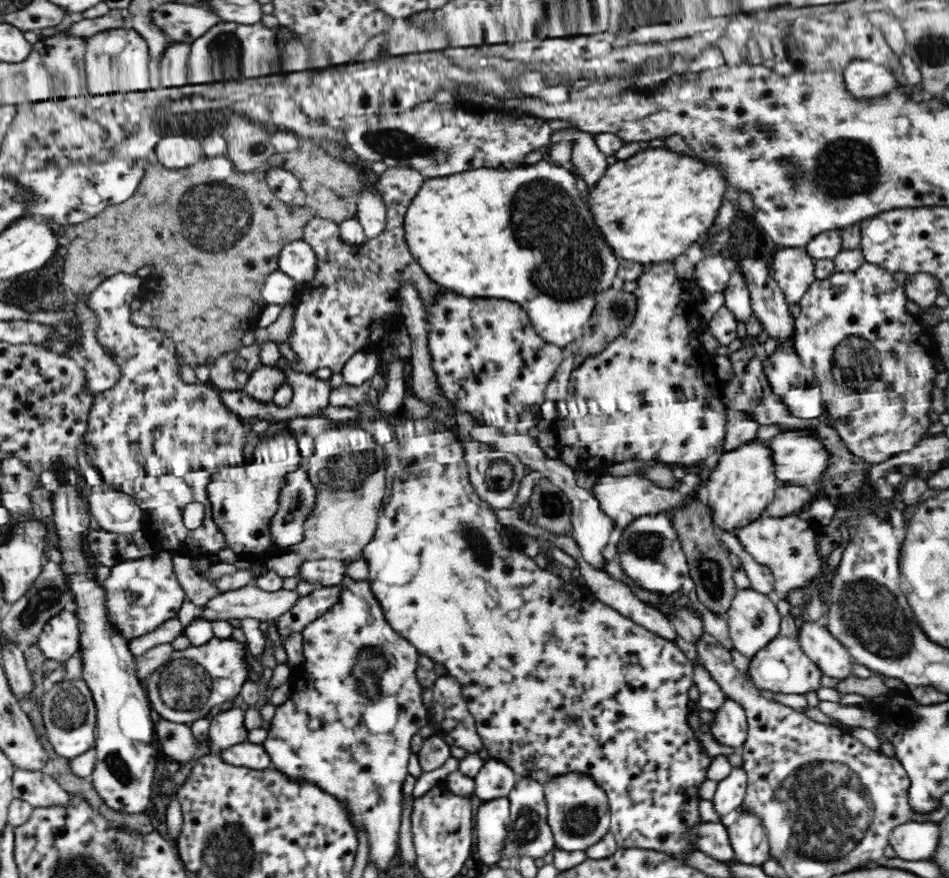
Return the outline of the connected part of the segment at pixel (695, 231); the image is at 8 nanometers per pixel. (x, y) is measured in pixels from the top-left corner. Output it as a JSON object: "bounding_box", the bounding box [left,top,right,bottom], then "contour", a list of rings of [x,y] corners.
{"bounding_box":[589,146,728,264],"contour":[[[666,146],[648,147],[606,168],[596,186],[589,190],[593,196],[593,207],[590,211],[618,258],[640,264],[660,264],[684,254],[686,249],[713,226],[728,187],[728,175],[722,163],[702,159],[694,152],[674,152]]]}

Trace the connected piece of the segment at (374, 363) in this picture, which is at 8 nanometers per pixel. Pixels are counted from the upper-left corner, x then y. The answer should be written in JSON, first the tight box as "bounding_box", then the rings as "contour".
{"bounding_box":[341,350,381,387],"contour":[[[364,350],[355,352],[346,361],[341,370],[344,383],[352,387],[362,387],[377,373],[381,373],[379,354],[376,351]]]}

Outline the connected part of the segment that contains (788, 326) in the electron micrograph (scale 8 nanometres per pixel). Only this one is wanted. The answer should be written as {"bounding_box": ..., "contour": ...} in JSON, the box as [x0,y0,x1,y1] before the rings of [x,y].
{"bounding_box":[741,256,795,346],"contour":[[[755,256],[742,259],[741,270],[747,281],[753,315],[762,323],[763,330],[776,340],[777,346],[793,342],[795,318],[782,289],[768,275],[768,266]]]}

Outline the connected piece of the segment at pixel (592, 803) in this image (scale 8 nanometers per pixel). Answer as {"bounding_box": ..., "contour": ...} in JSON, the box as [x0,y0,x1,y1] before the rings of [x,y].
{"bounding_box":[542,771,611,851],"contour":[[[576,771],[553,776],[542,783],[547,817],[555,846],[565,851],[586,850],[610,831],[611,806],[603,789],[586,773]]]}

